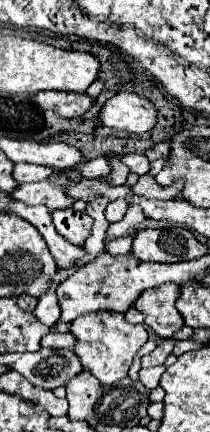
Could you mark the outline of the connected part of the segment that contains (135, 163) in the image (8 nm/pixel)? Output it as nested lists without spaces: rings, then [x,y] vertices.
[[[107,154],[107,158],[119,158],[121,164],[125,164],[131,172],[135,172],[139,176],[143,176],[143,174],[149,172],[149,160],[143,154],[121,154],[121,156]]]

